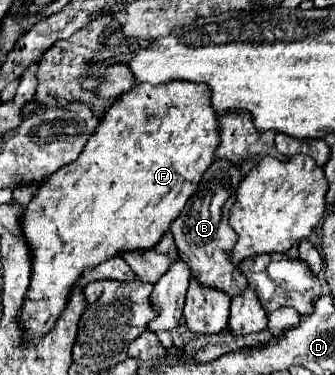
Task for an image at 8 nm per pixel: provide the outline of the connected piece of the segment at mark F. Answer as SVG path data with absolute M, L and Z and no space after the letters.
M170 81L164 85L148 85L148 83L138 83L134 85L134 89L130 89L128 93L122 93L112 107L104 113L104 117L100 119L92 139L86 143L86 147L82 149L80 157L72 163L68 163L66 167L60 167L46 183L42 183L42 187L38 189L38 195L28 203L26 211L24 211L24 219L22 219L22 227L24 227L24 235L32 247L32 255L34 255L34 263L32 263L32 281L30 281L30 289L24 297L24 309L22 309L22 327L34 335L44 335L48 333L58 315L62 315L64 307L66 307L66 299L70 295L72 285L78 281L78 277L82 275L84 269L96 267L104 261L108 261L110 257L114 257L116 253L128 251L128 249L150 249L154 247L162 235L168 231L170 223L182 213L182 207L186 205L186 201L192 197L192 193L196 191L202 175L206 173L206 169L210 167L210 163L214 161L214 151L218 147L218 113L214 111L214 107L210 107L210 89L204 87L204 83L186 83L186 81Z

